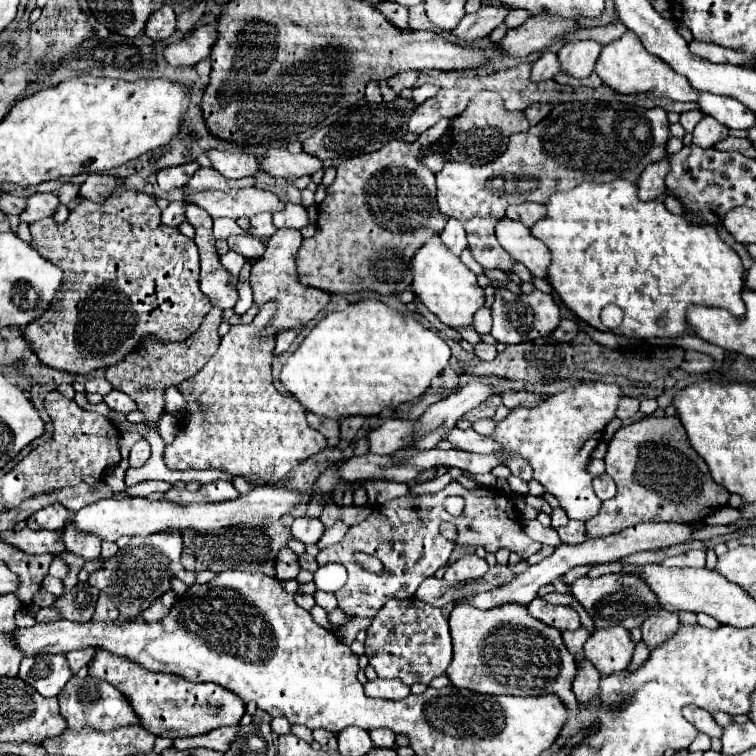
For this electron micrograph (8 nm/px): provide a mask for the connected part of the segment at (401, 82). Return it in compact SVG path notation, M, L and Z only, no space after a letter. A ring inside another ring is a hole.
M407 71L407 73L397 73L393 77L389 77L389 85L395 89L395 93L401 93L403 89L411 89L417 81L419 73L417 71Z

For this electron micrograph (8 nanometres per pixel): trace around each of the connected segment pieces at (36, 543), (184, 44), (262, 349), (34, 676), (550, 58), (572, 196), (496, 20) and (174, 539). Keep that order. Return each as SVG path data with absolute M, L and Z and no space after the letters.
M25 527L21 531L5 531L1 533L1 539L11 545L17 545L19 549L31 555L37 553L59 555L67 551L61 539L61 531L31 531L29 527Z
M199 25L189 31L189 35L185 35L181 41L175 41L165 47L165 61L169 65L195 65L197 61L209 57L215 37L215 25Z
M267 301L249 325L233 325L231 331L221 337L221 345L217 353L207 361L207 365L179 385L187 413L175 441L165 447L165 463L169 469L221 469L231 475L259 479L261 483L271 485L285 479L291 469L295 469L311 455L329 447L327 439L307 425L303 405L295 397L283 395L273 387L271 361L275 337L261 337L261 331L267 329L275 311L277 303Z
M31 655L21 661L19 677L35 687L43 697L57 697L73 677L65 655Z
M545 51L531 67L531 79L533 81L553 79L559 73L563 73L563 69L561 69L561 63L553 51Z
M615 179L611 183L583 181L571 191L553 193L545 207L547 217L531 227L531 235L543 241L551 251L547 279L563 305L591 327L605 331L599 311L609 303L619 305L625 313L623 323L615 327L613 333L643 339L685 335L689 331L685 323L689 305L723 307L737 317L745 313L741 299L745 269L739 255L717 235L713 225L697 225L687 213L675 215L657 199L641 201L635 183L627 179Z
M483 5L477 13L465 15L461 23L453 29L453 35L457 35L459 41L477 41L481 37L487 37L501 23L505 23L505 17L511 11L513 7L509 5Z
M163 531L151 537L133 537L125 549L119 549L117 555L111 557L107 569L99 569L89 575L89 583L99 591L109 593L123 619L135 619L147 605L171 589L171 577L179 577L187 585L195 583L195 571L187 571L181 565L181 549L183 541L179 531Z

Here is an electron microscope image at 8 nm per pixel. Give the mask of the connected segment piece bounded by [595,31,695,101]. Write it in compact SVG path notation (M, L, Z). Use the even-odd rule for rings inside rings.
M631 31L603 47L595 65L595 73L617 93L645 93L651 97L669 97L673 101L695 101L695 89L691 89L687 77L675 73L663 59L651 55Z

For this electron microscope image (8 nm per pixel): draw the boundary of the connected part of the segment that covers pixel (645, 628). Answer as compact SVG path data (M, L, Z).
M659 611L657 615L651 615L643 621L641 631L643 631L643 641L647 643L649 649L653 649L655 645L659 645L659 641L665 641L667 635L671 635L677 629L677 613L667 613L667 611Z

